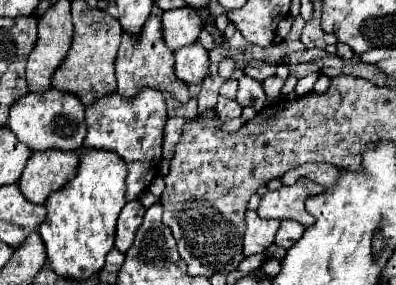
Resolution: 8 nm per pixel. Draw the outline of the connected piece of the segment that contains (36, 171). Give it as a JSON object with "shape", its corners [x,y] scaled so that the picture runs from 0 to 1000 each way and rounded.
{"shape":[[[197,530],[81,537],[45,656],[71,705],[111,719],[121,677],[152,663],[162,635],[182,628],[182,607],[192,607],[192,565],[202,565]]]}

